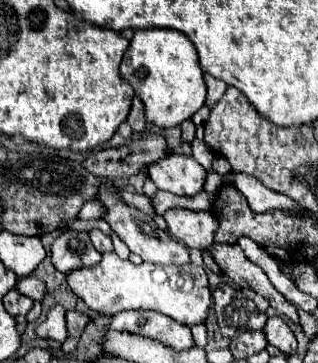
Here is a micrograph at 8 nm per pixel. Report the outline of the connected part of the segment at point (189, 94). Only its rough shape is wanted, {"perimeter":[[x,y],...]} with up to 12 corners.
{"perimeter":[[135,29],[119,73],[147,123],[177,127],[205,105],[193,43]]}

